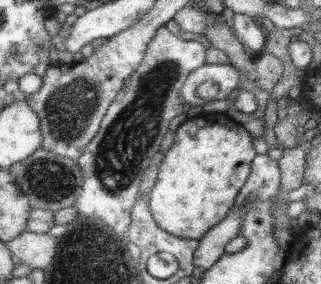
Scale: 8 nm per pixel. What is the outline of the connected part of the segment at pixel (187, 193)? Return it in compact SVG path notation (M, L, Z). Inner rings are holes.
M200 113L195 115L193 118L188 118L178 126L178 129L174 132L173 141L164 152L162 156L162 161L158 168L158 178L152 190L148 195L147 199L149 200L149 211L151 217L154 219L154 222L157 224L157 227L164 232L173 234L172 236L178 236L178 238L188 238L188 240L199 240L209 228L212 228L215 224L218 224L228 213L231 207L234 205L234 199L240 188L245 184L248 174L251 170L251 160L254 158L255 151L252 146L252 136L241 126L240 123L232 121L226 113L210 113L205 115Z

